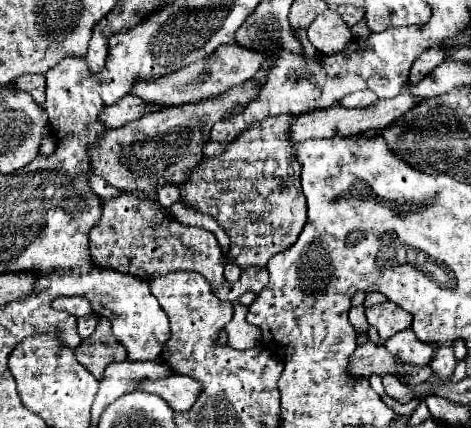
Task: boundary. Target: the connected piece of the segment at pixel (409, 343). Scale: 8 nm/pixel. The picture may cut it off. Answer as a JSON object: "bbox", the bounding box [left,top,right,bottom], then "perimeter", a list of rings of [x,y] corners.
{"bbox":[384,329,432,365],"perimeter":[[[404,329],[390,337],[384,347],[400,361],[406,365],[428,365],[432,359],[432,347],[418,341],[412,329]]]}

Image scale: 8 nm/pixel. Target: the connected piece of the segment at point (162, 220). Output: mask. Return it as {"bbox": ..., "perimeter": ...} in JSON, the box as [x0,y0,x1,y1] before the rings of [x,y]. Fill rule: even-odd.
{"bbox":[90,193,224,287],"perimeter":[[[126,193],[114,201],[102,203],[102,219],[90,231],[90,255],[96,265],[112,267],[132,275],[164,275],[170,271],[198,271],[214,287],[222,287],[224,257],[220,245],[210,231],[198,227],[184,227],[168,213],[156,211],[148,201],[140,201],[136,195]]]}

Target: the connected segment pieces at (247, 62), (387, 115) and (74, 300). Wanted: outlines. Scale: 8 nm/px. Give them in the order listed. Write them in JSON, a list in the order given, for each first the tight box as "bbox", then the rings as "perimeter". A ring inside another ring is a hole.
[{"bbox":[132,43,270,107],"perimeter":[[[238,43],[234,45],[222,45],[218,47],[212,55],[208,55],[206,59],[192,63],[172,75],[166,75],[158,81],[146,83],[146,81],[136,81],[132,95],[138,95],[146,101],[154,101],[154,103],[162,103],[166,107],[172,105],[180,105],[180,103],[198,103],[206,97],[218,95],[226,89],[230,89],[232,85],[238,85],[250,77],[254,77],[258,73],[258,69],[262,67],[262,63],[266,63],[270,59],[270,55],[266,55],[264,51],[250,51],[250,47],[238,47]]]},{"bbox":[292,89,424,141],"perimeter":[[[406,89],[392,97],[392,99],[380,99],[370,107],[364,109],[346,109],[340,105],[330,107],[330,111],[316,111],[312,115],[300,115],[300,119],[292,125],[292,139],[294,141],[306,141],[306,139],[332,139],[334,135],[358,135],[358,133],[366,133],[370,129],[378,129],[378,127],[386,127],[390,121],[394,121],[398,115],[404,115],[408,109],[412,109],[414,105],[422,103],[424,99],[420,97],[412,97]]]},{"bbox":[62,297,92,317],"perimeter":[[[62,297],[62,311],[74,315],[74,317],[86,317],[92,315],[92,307],[82,297]]]}]

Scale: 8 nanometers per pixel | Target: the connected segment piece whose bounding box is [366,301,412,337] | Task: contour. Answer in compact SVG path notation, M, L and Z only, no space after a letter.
M386 301L384 305L374 305L374 307L366 309L366 317L368 317L368 323L378 329L380 337L392 335L392 321L412 319L410 313L398 311L398 307L394 303L390 303L390 301Z

